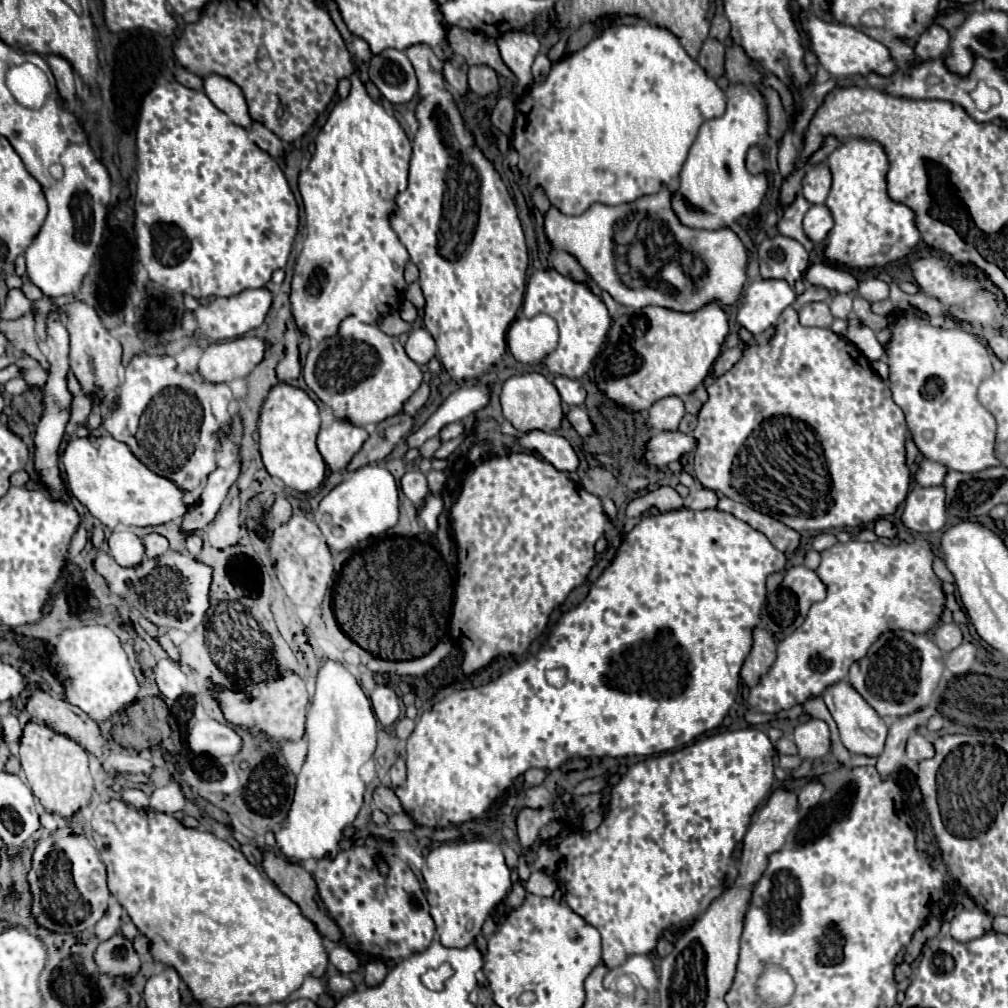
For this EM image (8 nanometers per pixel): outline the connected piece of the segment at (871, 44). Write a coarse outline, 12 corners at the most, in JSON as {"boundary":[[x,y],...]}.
{"boundary":[[803,14],[821,66],[837,76],[891,76],[897,64],[865,32]]}

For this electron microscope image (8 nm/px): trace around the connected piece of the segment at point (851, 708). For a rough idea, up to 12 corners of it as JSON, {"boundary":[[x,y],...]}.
{"boundary":[[847,682],[823,692],[849,752],[879,756],[885,720]]}

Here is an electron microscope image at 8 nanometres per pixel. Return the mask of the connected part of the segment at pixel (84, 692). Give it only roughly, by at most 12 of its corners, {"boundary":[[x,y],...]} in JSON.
{"boundary":[[107,626],[63,630],[49,646],[65,700],[95,722],[141,686]]}

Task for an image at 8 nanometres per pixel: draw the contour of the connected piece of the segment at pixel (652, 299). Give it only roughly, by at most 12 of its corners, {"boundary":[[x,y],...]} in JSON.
{"boundary":[[669,188],[545,234],[631,308],[735,304],[747,250],[683,228]]}

